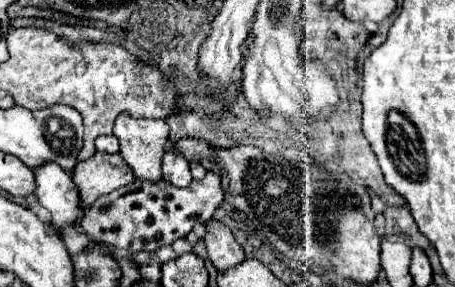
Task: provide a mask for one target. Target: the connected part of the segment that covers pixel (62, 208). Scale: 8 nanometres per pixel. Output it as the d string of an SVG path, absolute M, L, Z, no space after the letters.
M50 162L34 170L38 202L50 212L52 226L58 234L84 218L86 208L80 204L80 192L68 172Z

